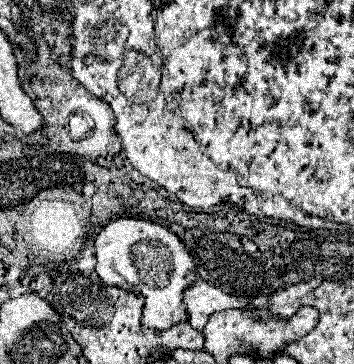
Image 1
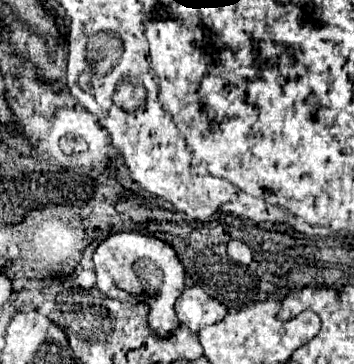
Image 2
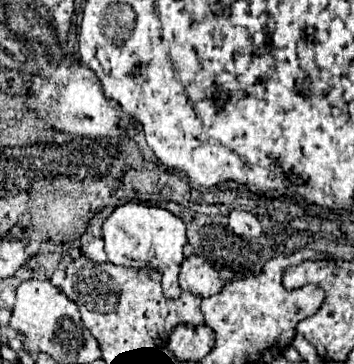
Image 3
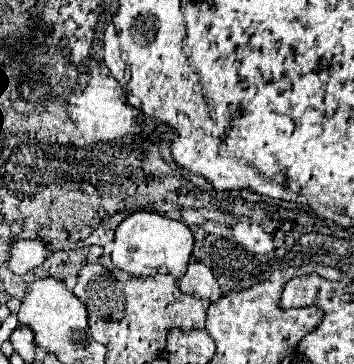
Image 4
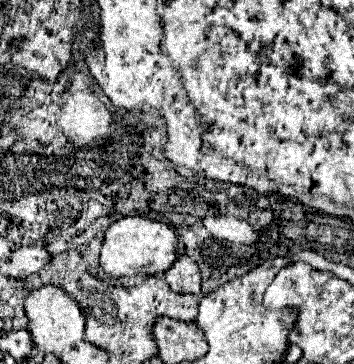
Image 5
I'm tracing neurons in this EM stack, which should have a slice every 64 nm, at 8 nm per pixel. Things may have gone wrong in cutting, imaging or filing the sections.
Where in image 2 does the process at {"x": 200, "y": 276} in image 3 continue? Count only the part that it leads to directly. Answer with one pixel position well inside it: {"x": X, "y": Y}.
{"x": 194, "y": 310}

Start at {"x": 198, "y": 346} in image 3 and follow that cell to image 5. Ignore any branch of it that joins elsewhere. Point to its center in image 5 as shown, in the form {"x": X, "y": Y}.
{"x": 179, "y": 341}

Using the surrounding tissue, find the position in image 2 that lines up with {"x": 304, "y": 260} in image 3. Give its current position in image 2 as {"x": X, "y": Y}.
{"x": 298, "y": 285}

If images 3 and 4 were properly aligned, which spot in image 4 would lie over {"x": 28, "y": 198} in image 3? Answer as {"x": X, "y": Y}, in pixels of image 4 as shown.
{"x": 40, "y": 200}

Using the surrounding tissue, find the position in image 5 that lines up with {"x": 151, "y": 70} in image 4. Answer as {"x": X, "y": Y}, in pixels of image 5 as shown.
{"x": 129, "y": 73}

